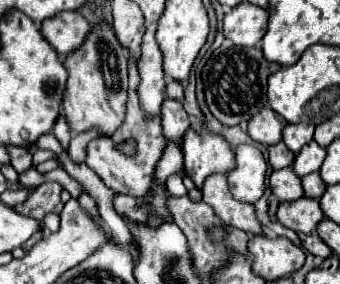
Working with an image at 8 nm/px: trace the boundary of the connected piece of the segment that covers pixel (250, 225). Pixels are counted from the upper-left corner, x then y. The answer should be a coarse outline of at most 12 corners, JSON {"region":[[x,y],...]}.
{"region":[[225,175],[205,179],[203,201],[225,225],[263,233],[253,205],[233,199]]}

